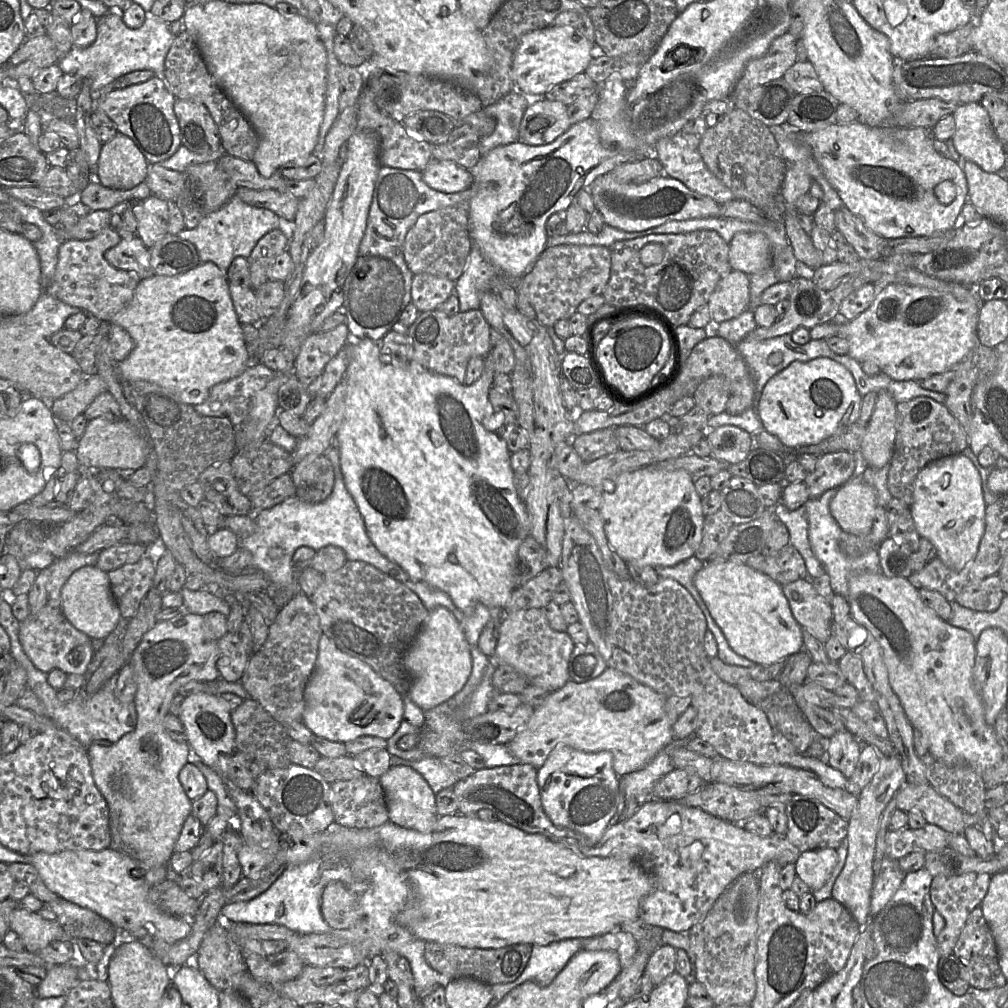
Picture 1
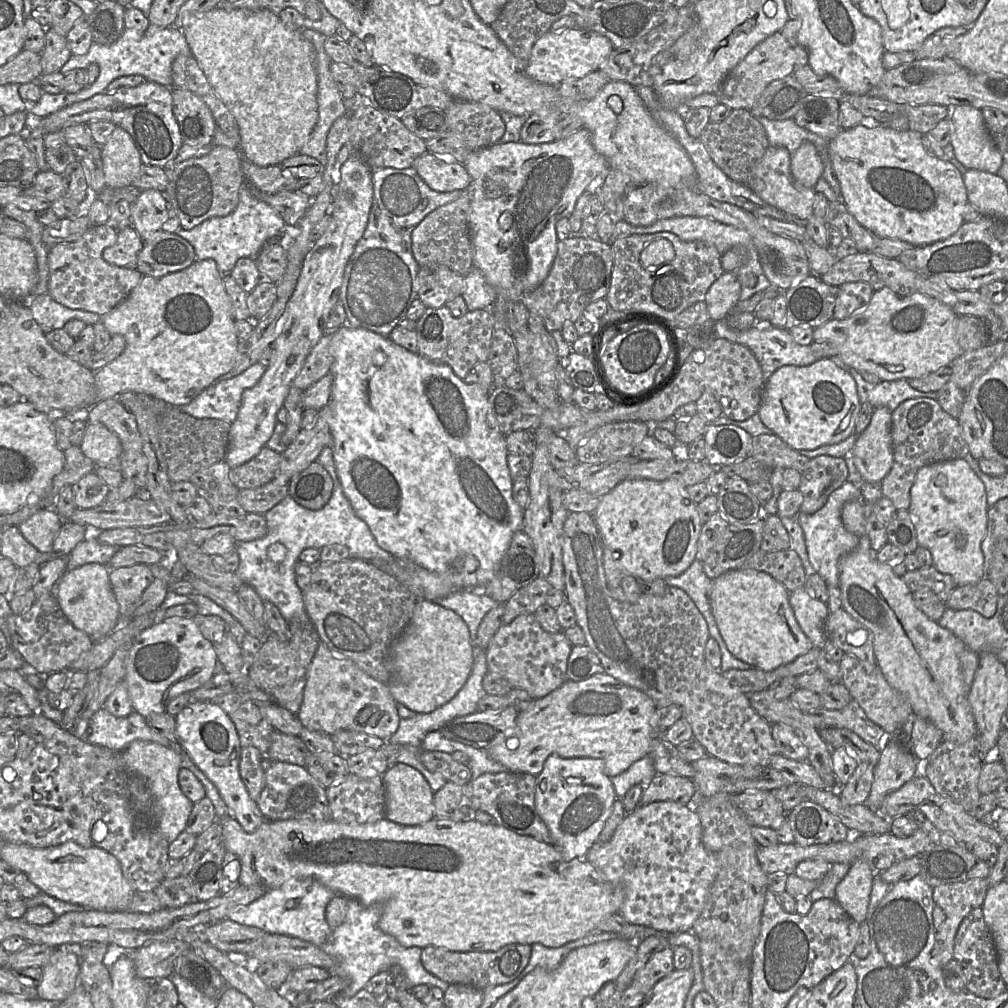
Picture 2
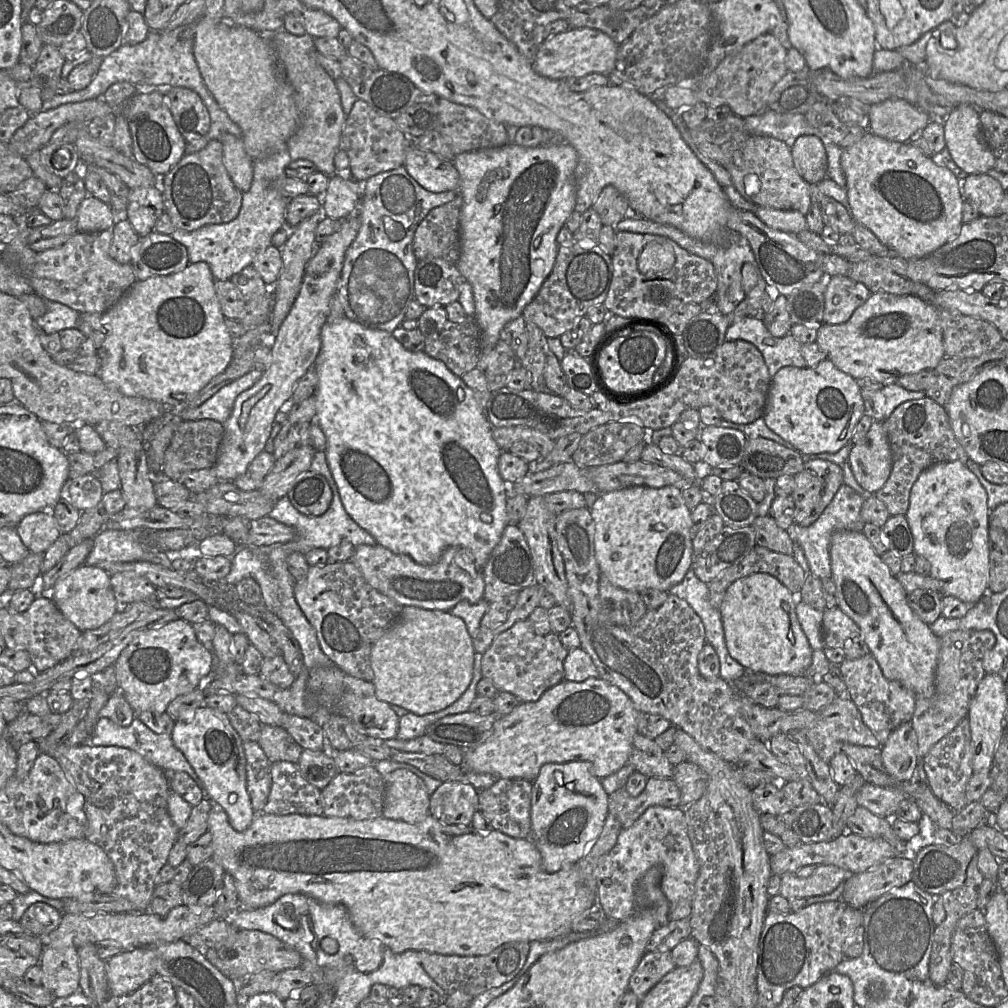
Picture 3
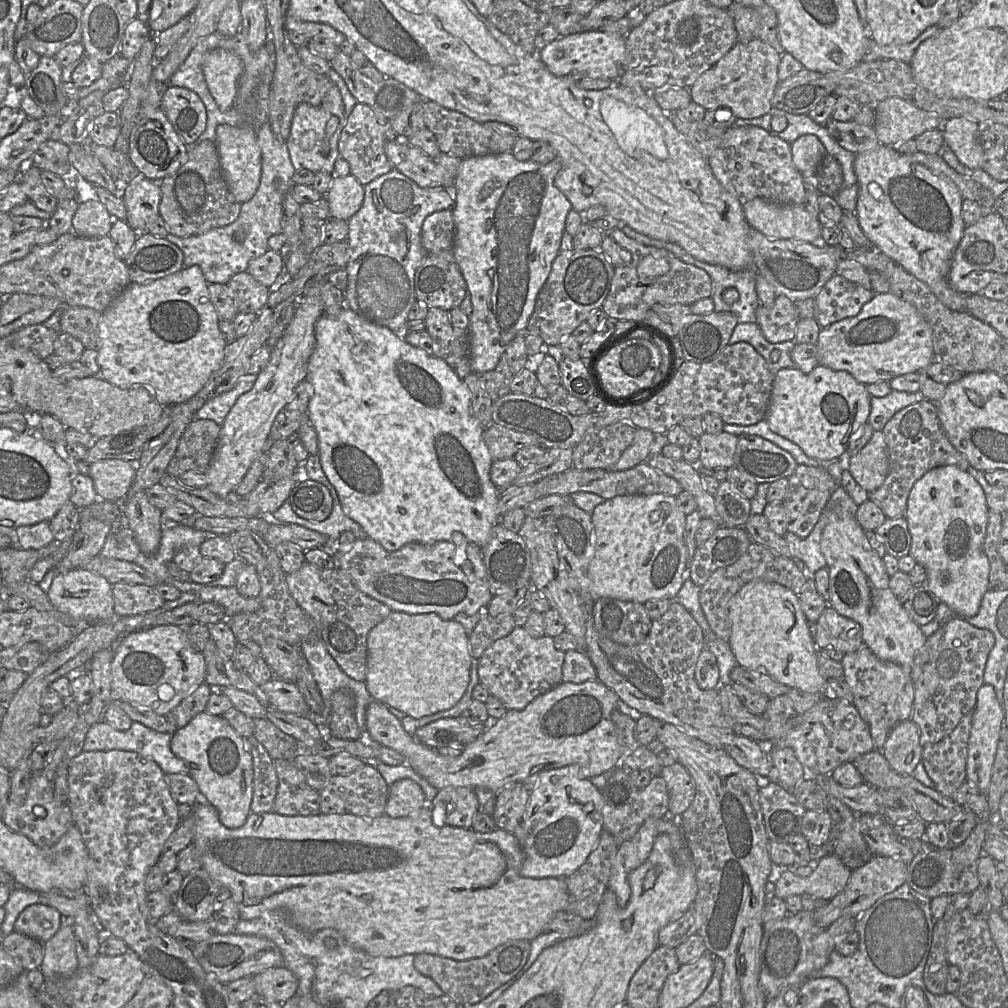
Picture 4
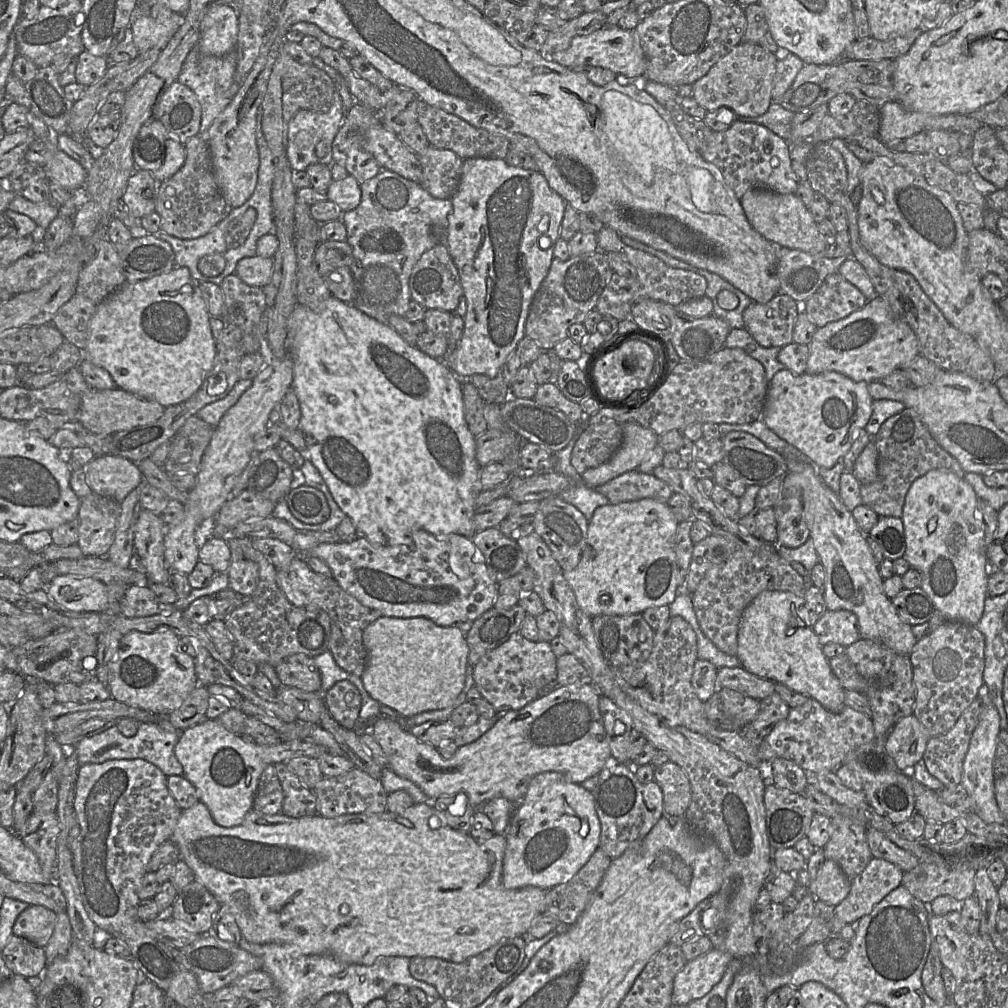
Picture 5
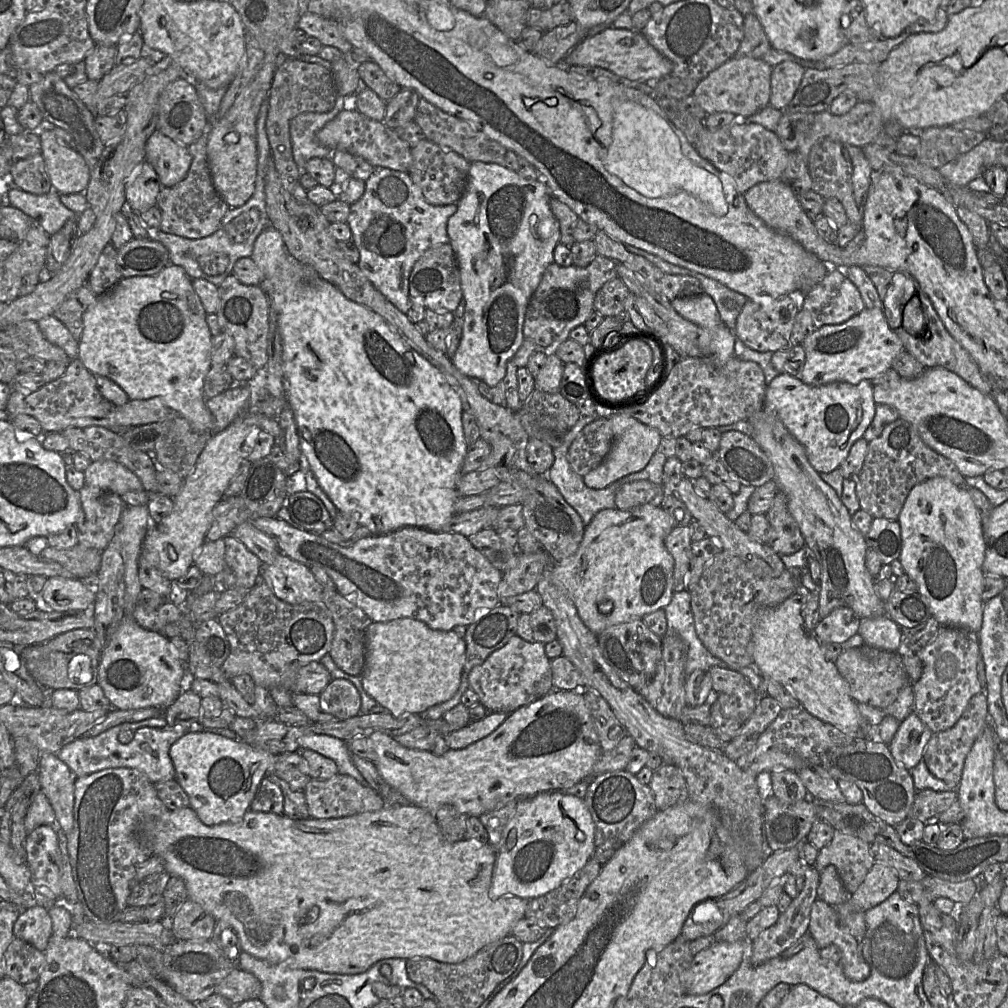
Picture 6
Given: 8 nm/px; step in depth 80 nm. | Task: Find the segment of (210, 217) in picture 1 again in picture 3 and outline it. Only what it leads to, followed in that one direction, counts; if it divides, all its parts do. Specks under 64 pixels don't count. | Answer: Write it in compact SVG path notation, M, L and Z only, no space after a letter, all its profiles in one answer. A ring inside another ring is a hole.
M288 147L269 155L261 160L254 160L253 181L250 189L242 193L242 205L237 217L223 224L211 224L197 230L186 232L175 230L170 236L184 245L188 252L190 263L206 262L215 280L230 280L231 277L240 273L245 267L253 264L255 257L271 245L272 237L286 225L286 205L288 200L281 194L282 181L286 178L286 169L292 159Z

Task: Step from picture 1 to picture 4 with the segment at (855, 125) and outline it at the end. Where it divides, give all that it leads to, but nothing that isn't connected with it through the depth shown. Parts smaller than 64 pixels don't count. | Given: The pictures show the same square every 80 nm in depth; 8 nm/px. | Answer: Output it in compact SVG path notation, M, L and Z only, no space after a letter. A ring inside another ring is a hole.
M879 144L874 149L855 155L859 194L854 213L872 245L924 282L944 306L956 312L967 312L967 294L955 291L948 280L954 252L966 227L962 217L964 199L958 187L912 160L911 154L898 152L892 146Z

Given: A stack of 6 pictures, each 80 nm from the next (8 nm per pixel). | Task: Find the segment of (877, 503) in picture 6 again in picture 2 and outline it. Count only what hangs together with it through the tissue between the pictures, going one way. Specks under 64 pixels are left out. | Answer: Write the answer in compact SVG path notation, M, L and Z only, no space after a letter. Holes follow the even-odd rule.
M927 397L906 400L892 411L891 437L893 465L881 481L881 490L897 510L909 508L910 490L921 467L945 460L965 459L969 453L957 419L946 413L936 400Z

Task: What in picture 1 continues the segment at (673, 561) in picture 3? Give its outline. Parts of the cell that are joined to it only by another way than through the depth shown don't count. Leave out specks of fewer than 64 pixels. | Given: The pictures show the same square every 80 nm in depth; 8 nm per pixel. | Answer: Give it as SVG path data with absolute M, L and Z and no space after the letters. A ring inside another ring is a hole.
M648 465L621 473L614 486L612 492L603 492L599 511L610 546L626 563L672 566L695 554L705 516L688 472Z

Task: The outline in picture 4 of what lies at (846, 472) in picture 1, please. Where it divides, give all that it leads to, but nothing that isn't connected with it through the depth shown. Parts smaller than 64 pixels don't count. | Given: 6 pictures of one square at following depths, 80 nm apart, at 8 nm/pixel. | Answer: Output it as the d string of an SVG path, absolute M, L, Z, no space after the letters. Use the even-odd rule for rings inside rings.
M797 465L787 479L787 492L782 501L787 531L804 538L813 529L838 486L833 477L819 466Z

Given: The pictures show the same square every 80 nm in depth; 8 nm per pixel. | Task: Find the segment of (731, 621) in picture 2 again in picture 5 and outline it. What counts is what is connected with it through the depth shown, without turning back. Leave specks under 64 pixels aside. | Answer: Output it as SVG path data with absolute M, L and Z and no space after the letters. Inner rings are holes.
M765 590L759 593L744 609L738 627L736 657L747 672L781 683L789 689L819 702L830 712L838 713L844 707L844 689L834 675L829 659L823 654L813 627L808 625L805 599L788 591Z

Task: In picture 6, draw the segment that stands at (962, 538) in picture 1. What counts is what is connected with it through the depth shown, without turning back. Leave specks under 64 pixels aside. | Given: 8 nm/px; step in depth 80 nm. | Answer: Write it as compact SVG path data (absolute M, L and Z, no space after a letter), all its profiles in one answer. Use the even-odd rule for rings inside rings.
M944 477L925 480L911 489L897 521L902 539L898 559L927 600L931 616L941 626L978 633L984 607L981 595L986 542L979 512L967 486L957 486Z

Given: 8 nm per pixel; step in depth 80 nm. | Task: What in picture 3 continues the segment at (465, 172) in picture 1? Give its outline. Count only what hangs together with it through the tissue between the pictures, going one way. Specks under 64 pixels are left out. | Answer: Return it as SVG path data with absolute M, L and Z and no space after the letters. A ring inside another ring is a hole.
M411 145L406 151L403 167L424 189L431 193L458 191L460 177L450 160Z

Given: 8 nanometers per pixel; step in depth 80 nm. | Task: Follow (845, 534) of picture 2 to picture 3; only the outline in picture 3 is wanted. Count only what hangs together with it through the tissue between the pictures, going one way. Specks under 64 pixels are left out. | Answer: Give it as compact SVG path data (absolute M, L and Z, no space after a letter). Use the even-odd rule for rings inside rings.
M843 483L833 496L830 503L812 524L801 526L793 522L786 529L792 542L798 543L802 548L812 575L819 579L831 577L832 572L829 550L831 537L834 532L843 529L863 532L863 527L866 523L862 520L860 512L864 500L865 498L863 496Z

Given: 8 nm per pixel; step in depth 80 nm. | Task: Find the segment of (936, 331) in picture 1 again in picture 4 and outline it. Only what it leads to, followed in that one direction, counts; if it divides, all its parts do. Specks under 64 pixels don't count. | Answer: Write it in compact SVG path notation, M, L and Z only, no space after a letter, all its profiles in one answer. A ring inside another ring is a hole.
M892 293L874 294L860 312L822 328L816 342L818 365L846 371L864 385L888 382L934 361L932 331L914 306Z

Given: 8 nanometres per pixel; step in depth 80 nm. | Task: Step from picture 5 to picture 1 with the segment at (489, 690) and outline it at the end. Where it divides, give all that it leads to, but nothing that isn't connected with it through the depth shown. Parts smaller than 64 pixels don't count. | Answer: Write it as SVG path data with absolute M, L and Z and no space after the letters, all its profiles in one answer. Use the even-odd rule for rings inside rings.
M543 608L521 609L503 617L495 653L490 660L496 665L508 664L522 672L530 685L555 692L569 680L568 663L574 642L566 631L553 630Z

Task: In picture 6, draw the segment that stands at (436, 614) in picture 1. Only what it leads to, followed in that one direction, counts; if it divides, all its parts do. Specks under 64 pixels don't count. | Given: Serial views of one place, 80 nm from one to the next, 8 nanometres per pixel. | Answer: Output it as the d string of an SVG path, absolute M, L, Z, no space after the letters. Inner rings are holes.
M399 618L386 622L372 622L365 631L366 658L361 674L365 692L393 716L420 714L441 704L458 690L466 660L466 643L453 630L433 630L424 622L412 618Z

